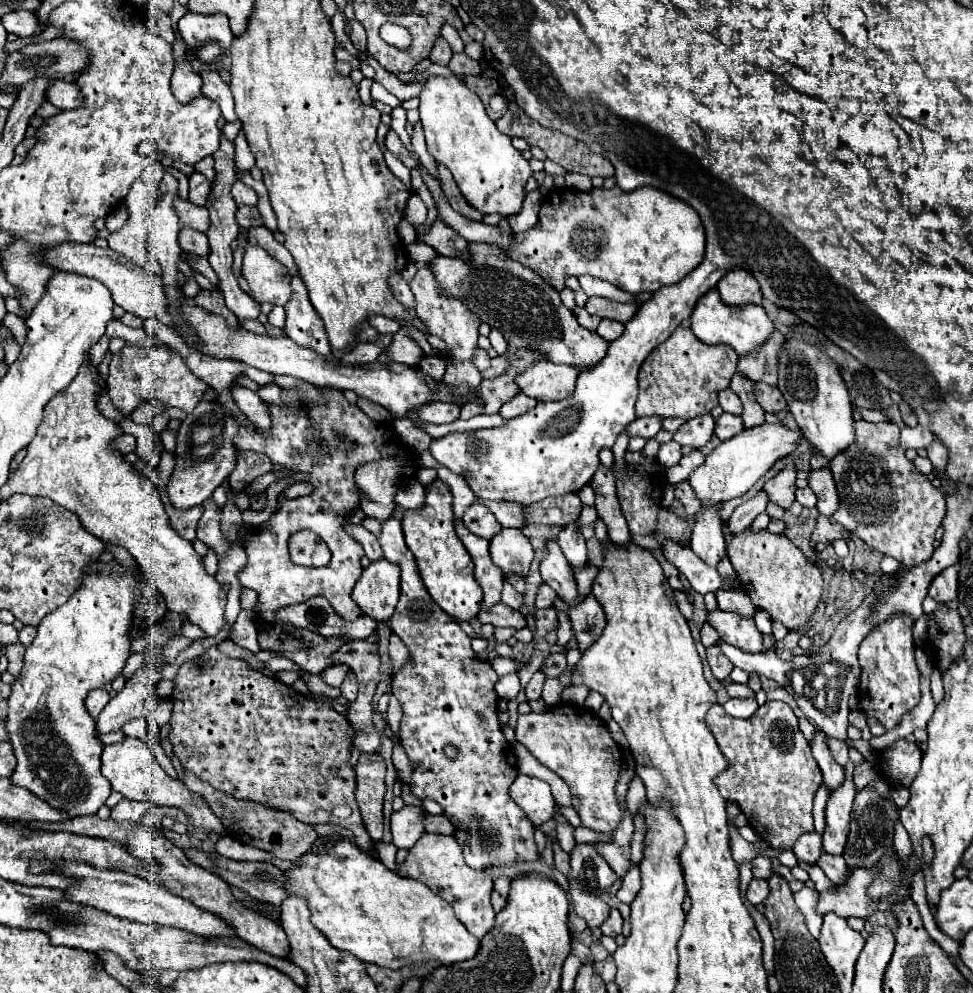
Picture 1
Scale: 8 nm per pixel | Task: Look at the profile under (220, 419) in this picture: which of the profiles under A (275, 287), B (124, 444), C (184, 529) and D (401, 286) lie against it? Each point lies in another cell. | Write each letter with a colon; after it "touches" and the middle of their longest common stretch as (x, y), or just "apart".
A: apart
B: apart
C: touches (178, 507)
D: apart

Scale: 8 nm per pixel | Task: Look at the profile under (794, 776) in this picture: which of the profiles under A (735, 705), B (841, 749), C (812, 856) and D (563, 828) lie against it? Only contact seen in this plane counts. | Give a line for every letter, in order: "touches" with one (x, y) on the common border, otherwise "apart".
A: touches (738, 717)
B: apart
C: touches (800, 836)
D: apart

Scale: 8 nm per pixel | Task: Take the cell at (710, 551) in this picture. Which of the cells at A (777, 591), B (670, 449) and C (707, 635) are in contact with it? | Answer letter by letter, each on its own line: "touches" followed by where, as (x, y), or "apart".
A: touches (725, 538)
B: apart
C: apart

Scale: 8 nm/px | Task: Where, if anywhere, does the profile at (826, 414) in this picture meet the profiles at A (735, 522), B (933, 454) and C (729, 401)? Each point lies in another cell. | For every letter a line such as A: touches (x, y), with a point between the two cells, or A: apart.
A: apart
B: apart
C: apart

